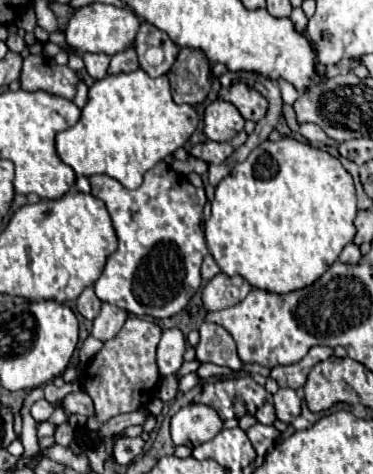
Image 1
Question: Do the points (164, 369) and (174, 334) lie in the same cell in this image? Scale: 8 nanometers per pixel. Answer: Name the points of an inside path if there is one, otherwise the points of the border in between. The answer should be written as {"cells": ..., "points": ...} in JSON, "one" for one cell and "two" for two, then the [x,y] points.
{"cells":"one","points":[[160,362]]}

